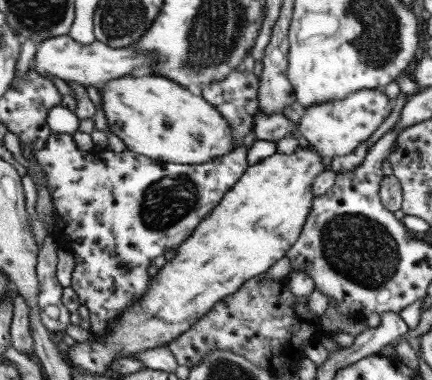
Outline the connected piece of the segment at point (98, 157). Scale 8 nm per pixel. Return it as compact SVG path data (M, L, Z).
M54 132L44 149L33 154L46 173L55 207L52 236L58 247L76 256L72 288L80 303L89 310L90 331L97 335L106 335L108 329L112 329L112 321L120 319L132 303L147 294L152 285L148 271L154 259L170 249L178 250L195 234L203 219L223 201L249 166L248 148L241 144L232 153L212 159L210 163L192 165L166 163L128 149L118 153L107 149L82 151L72 134Z

